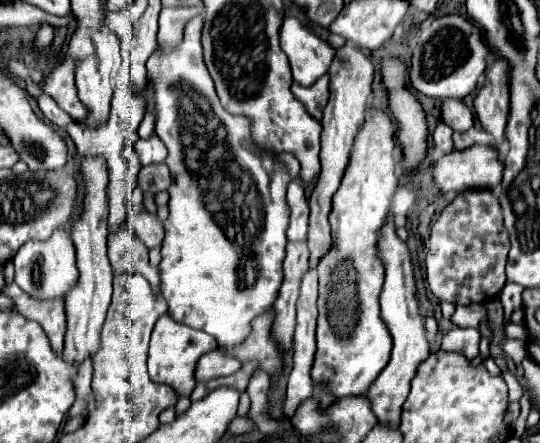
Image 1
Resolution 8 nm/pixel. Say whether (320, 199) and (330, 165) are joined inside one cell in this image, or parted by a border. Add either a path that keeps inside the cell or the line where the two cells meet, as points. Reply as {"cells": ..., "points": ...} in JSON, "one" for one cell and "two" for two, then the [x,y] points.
{"cells":"one","points":[[332,182]]}

